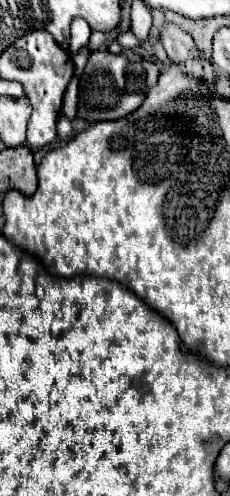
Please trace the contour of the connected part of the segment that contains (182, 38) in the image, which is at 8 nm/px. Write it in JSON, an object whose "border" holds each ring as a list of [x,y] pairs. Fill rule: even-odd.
{"border":[[[163,23],[161,29],[159,29],[159,37],[161,37],[161,45],[167,51],[171,63],[175,63],[175,65],[183,65],[189,53],[201,55],[195,49],[195,43],[193,43],[191,35],[175,23]]]}

